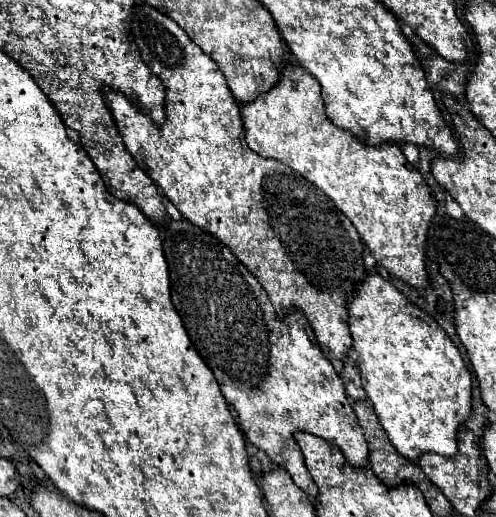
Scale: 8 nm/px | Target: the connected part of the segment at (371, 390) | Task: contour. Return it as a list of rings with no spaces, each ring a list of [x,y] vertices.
[[[370,274],[370,276],[358,286],[356,298],[348,304],[348,310],[350,310],[350,320],[348,320],[348,324],[350,324],[350,334],[352,334],[352,340],[354,340],[352,348],[360,354],[358,366],[360,366],[362,386],[364,386],[366,396],[370,398],[370,402],[372,402],[372,406],[374,406],[374,412],[376,412],[380,424],[384,426],[384,430],[386,430],[386,434],[388,434],[388,440],[394,444],[394,448],[396,448],[406,460],[412,460],[412,462],[418,462],[418,458],[420,458],[424,452],[434,452],[434,454],[440,454],[440,456],[444,456],[444,458],[456,456],[456,452],[458,452],[458,440],[456,440],[456,436],[458,436],[458,426],[464,424],[464,422],[470,418],[470,414],[472,414],[472,374],[470,374],[468,366],[464,364],[464,360],[462,360],[458,348],[454,346],[454,342],[448,338],[448,334],[436,324],[436,320],[434,320],[430,314],[426,314],[424,310],[420,310],[418,306],[414,306],[410,300],[406,300],[406,298],[396,290],[396,286],[394,286],[390,280],[384,280],[380,274]]]

